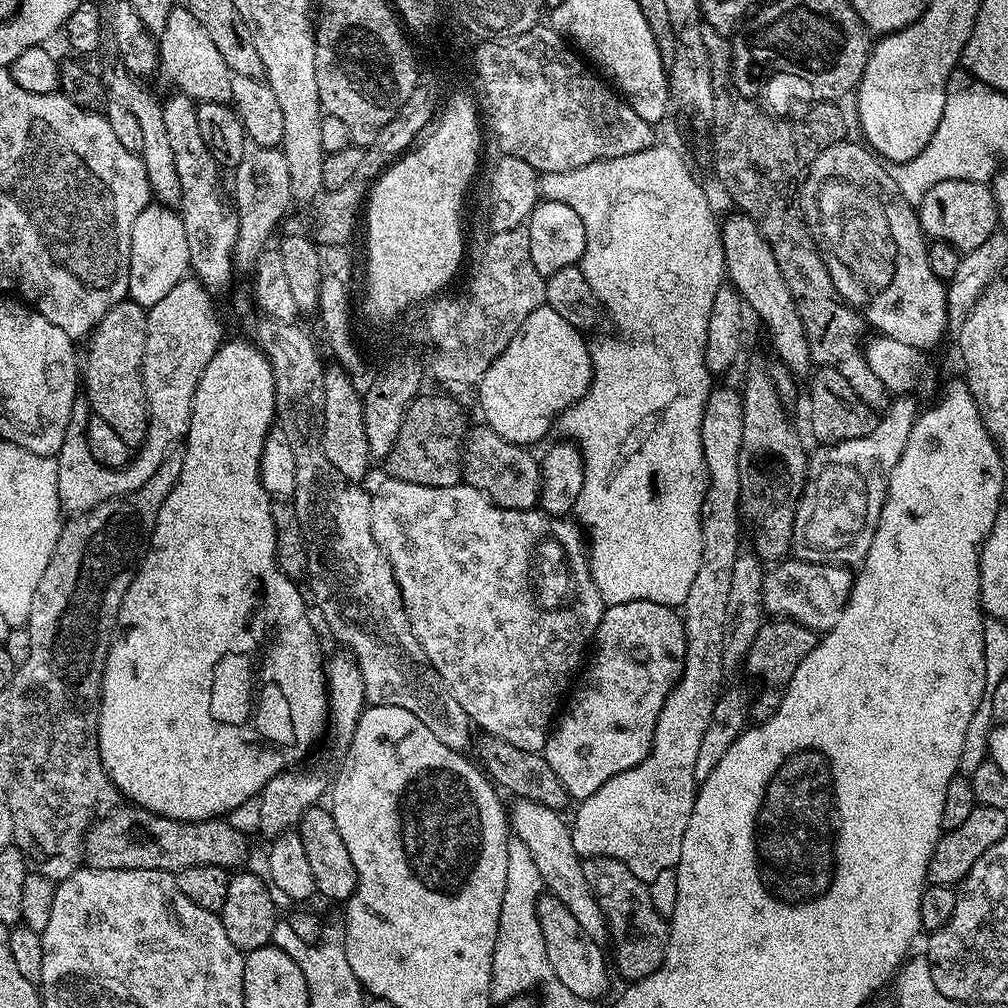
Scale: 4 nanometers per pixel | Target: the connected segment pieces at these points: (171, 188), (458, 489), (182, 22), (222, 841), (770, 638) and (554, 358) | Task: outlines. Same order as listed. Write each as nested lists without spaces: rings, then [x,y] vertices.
[[[113,62],[105,72],[102,72],[102,79],[105,90],[110,94],[111,99],[117,104],[126,106],[134,118],[138,118],[138,126],[142,126],[142,150],[140,155],[144,157],[146,166],[146,178],[152,187],[153,197],[164,204],[179,205],[180,182],[178,180],[178,166],[174,166],[174,150],[170,146],[170,138],[166,135],[166,122],[162,122],[162,104],[155,100],[146,89],[143,83],[138,82],[137,77],[125,71],[124,65]]]
[[[384,478],[377,486],[376,493],[374,491],[371,493],[370,503],[372,533],[378,546],[392,563],[392,573],[400,587],[400,596],[403,598],[408,621],[440,679],[448,685],[466,710],[468,719],[481,733],[502,738],[510,742],[510,746],[518,746],[527,752],[540,752],[548,740],[554,717],[573,683],[574,673],[581,667],[580,655],[583,654],[584,647],[586,652],[590,641],[595,637],[606,607],[604,593],[598,590],[594,582],[594,569],[586,551],[585,541],[582,539],[581,529],[571,519],[549,516],[547,512],[536,508],[526,510],[499,508],[485,492],[463,482],[449,488],[435,488]]]
[[[172,7],[170,18],[166,18],[166,30],[158,34],[158,51],[162,72],[193,102],[228,104],[231,101],[230,82],[233,75],[228,71],[226,62],[222,62],[222,54],[218,54],[210,34],[206,34],[206,26],[202,26],[194,14],[184,8]]]
[[[120,806],[116,811],[100,817],[88,830],[84,842],[87,867],[98,870],[162,870],[173,874],[182,868],[218,866],[236,870],[245,863],[250,851],[249,837],[228,823],[227,819],[171,820],[157,812],[147,812],[135,806]]]
[[[772,618],[760,625],[758,634],[754,634],[754,646],[750,646],[746,661],[749,674],[760,683],[760,693],[754,696],[750,704],[753,721],[769,720],[778,710],[790,678],[794,678],[794,670],[798,670],[798,666],[802,666],[802,658],[814,650],[817,639],[817,633],[787,618]]]
[[[550,307],[536,308],[522,326],[518,326],[518,334],[502,350],[502,354],[489,366],[486,374],[480,379],[478,391],[480,391],[480,412],[484,415],[483,423],[492,428],[506,442],[521,446],[533,446],[548,431],[553,431],[554,425],[560,419],[560,413],[577,404],[586,394],[586,390],[592,385],[592,359],[588,353],[589,341],[583,340],[581,329],[570,326],[566,318],[554,314]]]

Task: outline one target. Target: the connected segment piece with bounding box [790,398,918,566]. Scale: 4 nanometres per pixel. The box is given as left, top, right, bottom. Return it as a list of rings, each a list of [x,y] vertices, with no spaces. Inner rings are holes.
[[[896,398],[889,403],[886,411],[877,419],[874,430],[870,430],[870,434],[837,444],[820,444],[817,452],[807,457],[804,488],[800,492],[800,499],[796,502],[794,514],[790,552],[795,559],[841,566],[859,565],[864,561],[870,550],[870,542],[874,542],[874,534],[886,498],[888,479],[898,458],[902,458],[906,438],[910,438],[912,424],[918,415],[915,402],[904,399],[908,398]]]

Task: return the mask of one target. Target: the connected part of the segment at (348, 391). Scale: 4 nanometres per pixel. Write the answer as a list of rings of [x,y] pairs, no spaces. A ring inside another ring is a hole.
[[[340,366],[324,369],[324,422],[320,434],[320,444],[324,448],[330,466],[349,482],[363,481],[368,472],[366,429],[363,425],[363,402],[361,393],[356,393],[357,385]]]

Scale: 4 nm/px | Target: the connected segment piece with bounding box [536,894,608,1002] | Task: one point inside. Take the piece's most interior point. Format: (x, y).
(577, 961)

